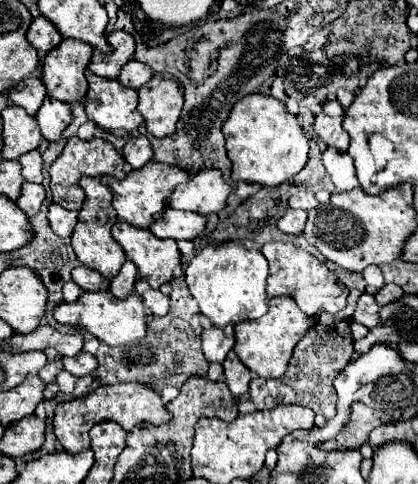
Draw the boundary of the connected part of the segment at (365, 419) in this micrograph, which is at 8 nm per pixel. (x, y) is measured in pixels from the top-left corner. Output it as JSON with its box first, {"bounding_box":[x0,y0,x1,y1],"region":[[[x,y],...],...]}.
{"bounding_box":[319,402,391,450],"region":[[[355,402],[351,406],[351,418],[349,422],[343,426],[343,430],[329,442],[321,442],[319,448],[323,450],[341,450],[341,448],[359,448],[361,444],[367,442],[369,438],[369,432],[385,422],[389,422],[391,416],[381,412],[381,410],[375,410],[375,408],[369,408],[361,402]]]}

